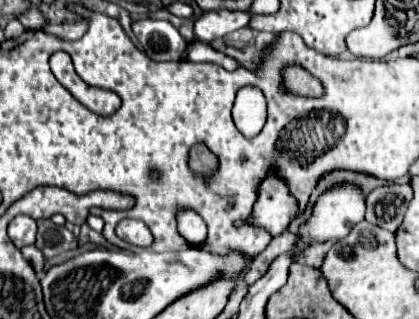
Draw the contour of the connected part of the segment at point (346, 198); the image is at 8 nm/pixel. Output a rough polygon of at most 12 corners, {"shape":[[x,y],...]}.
{"shape":[[348,184],[320,196],[300,228],[310,242],[344,238],[364,220],[362,192]]}

